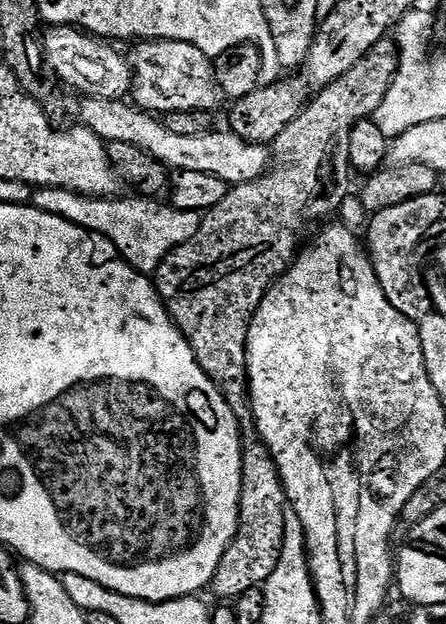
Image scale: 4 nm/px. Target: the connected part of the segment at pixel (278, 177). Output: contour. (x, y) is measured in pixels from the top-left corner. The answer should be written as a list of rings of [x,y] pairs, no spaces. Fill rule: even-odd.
[[[385,39],[380,41],[373,47],[368,54],[359,61],[354,68],[346,71],[346,75],[342,75],[342,79],[338,79],[334,83],[330,83],[330,87],[326,87],[316,97],[311,98],[309,104],[305,105],[304,110],[300,112],[300,117],[294,119],[294,123],[290,123],[290,127],[286,127],[286,131],[282,131],[282,135],[278,135],[278,139],[273,141],[270,149],[273,154],[276,153],[280,157],[284,157],[284,161],[288,165],[280,165],[273,168],[271,171],[264,174],[256,181],[247,181],[241,185],[234,185],[229,188],[226,199],[222,199],[222,203],[218,203],[218,207],[208,210],[203,214],[198,231],[186,243],[177,245],[164,257],[163,263],[155,271],[154,284],[156,292],[159,293],[161,301],[168,309],[169,315],[172,317],[173,323],[180,329],[182,335],[187,339],[190,347],[196,352],[198,363],[202,367],[202,371],[206,371],[206,375],[213,381],[214,384],[220,389],[224,397],[230,403],[230,407],[235,411],[236,418],[242,430],[242,444],[244,450],[242,451],[242,495],[240,496],[240,522],[236,528],[236,537],[228,545],[228,549],[224,552],[222,563],[218,567],[218,571],[214,575],[210,586],[210,593],[214,596],[220,597],[221,602],[232,603],[235,602],[237,597],[241,597],[246,591],[251,589],[259,589],[263,586],[264,582],[270,579],[270,575],[274,575],[274,567],[278,567],[278,559],[282,555],[282,539],[286,535],[286,515],[288,514],[289,504],[288,497],[284,493],[284,484],[280,478],[278,467],[274,463],[274,459],[270,455],[270,451],[264,446],[264,440],[260,438],[260,433],[256,430],[256,420],[252,414],[252,398],[248,396],[248,364],[246,363],[246,343],[248,342],[248,328],[254,319],[254,315],[258,311],[258,307],[262,303],[264,294],[272,288],[277,277],[288,271],[292,266],[293,261],[296,260],[296,254],[302,249],[300,240],[304,237],[304,224],[307,221],[316,221],[319,217],[328,217],[331,215],[339,214],[342,203],[347,197],[350,196],[350,189],[348,189],[348,173],[350,169],[347,164],[341,163],[337,169],[332,169],[336,165],[336,148],[347,147],[350,143],[350,131],[355,127],[357,121],[367,121],[375,114],[376,109],[380,106],[382,95],[387,94],[388,90],[392,88],[392,81],[396,78],[398,72],[398,64],[396,65],[396,49],[391,45],[391,40]]]

